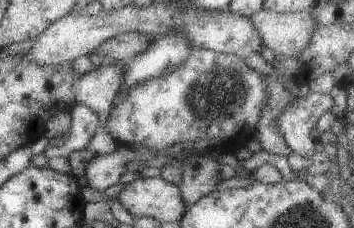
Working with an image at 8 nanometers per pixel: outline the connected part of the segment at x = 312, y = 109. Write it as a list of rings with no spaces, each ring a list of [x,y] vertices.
[[[308,93],[305,96],[292,98],[284,110],[276,116],[276,128],[284,137],[286,146],[298,156],[310,156],[314,153],[311,139],[316,120],[330,110],[332,98],[330,93]]]

